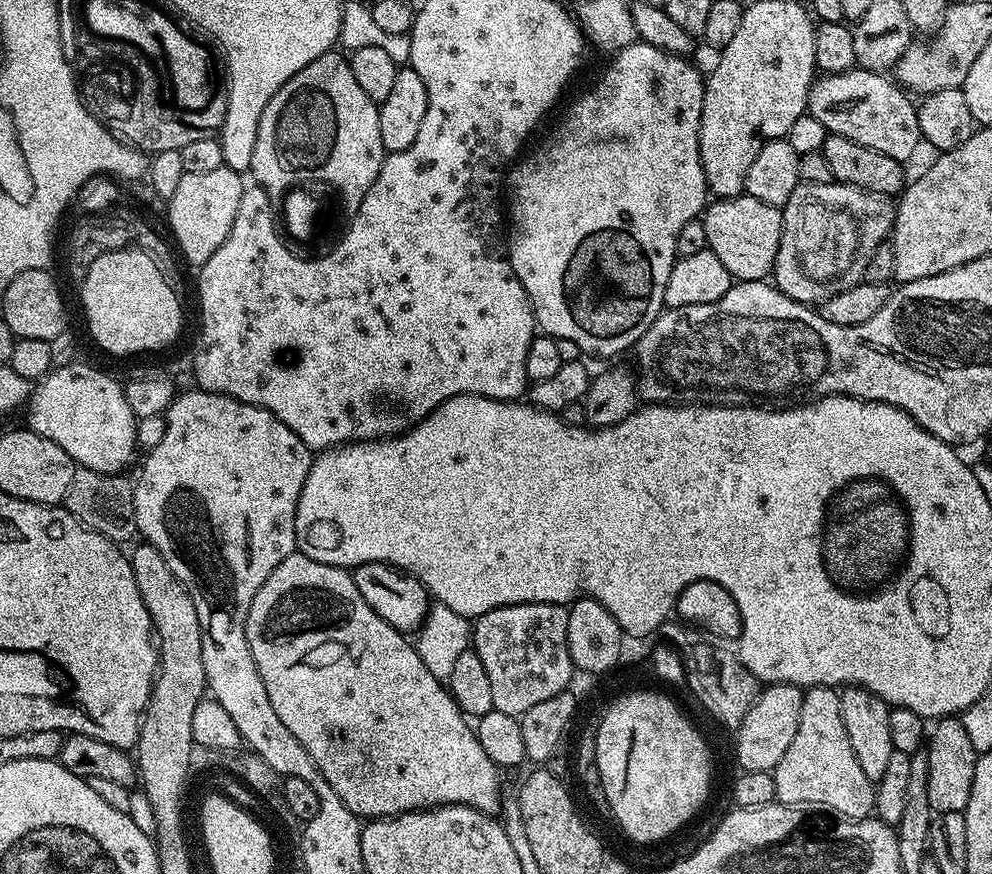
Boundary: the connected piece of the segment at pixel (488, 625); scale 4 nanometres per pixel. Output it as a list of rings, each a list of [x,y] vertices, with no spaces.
[[[511,604],[475,617],[470,644],[478,658],[482,658],[495,711],[518,718],[537,702],[546,702],[546,698],[554,698],[554,694],[569,691],[574,669],[566,642],[567,625],[568,608],[562,604]]]

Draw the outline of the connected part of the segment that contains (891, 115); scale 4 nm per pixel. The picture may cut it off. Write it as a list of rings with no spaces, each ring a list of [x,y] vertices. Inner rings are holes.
[[[857,66],[847,72],[824,74],[813,80],[807,115],[818,118],[831,135],[850,138],[858,142],[858,146],[866,146],[870,150],[890,154],[890,158],[895,160],[908,162],[916,147],[922,144],[917,105],[914,100],[912,104],[911,99],[913,97],[887,75],[867,72]]]

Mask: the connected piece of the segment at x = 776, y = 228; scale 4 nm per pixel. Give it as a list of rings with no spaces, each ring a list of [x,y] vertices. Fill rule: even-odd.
[[[741,194],[713,199],[705,207],[702,219],[706,226],[707,251],[716,255],[733,278],[737,281],[763,280],[771,273],[782,238],[784,213],[781,209]]]

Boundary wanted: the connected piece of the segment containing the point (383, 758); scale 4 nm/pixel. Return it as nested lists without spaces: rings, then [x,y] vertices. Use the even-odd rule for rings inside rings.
[[[300,551],[281,562],[262,582],[258,594],[254,594],[254,602],[250,606],[250,614],[246,618],[246,642],[250,646],[250,654],[256,663],[258,674],[262,674],[262,686],[266,686],[266,694],[270,698],[270,706],[282,718],[286,730],[306,746],[306,754],[314,762],[314,766],[334,786],[334,794],[350,806],[350,810],[358,817],[378,820],[386,816],[401,816],[404,812],[419,812],[425,808],[439,808],[441,804],[465,804],[479,812],[496,814],[502,808],[502,791],[500,792],[500,776],[502,770],[486,755],[486,750],[478,746],[473,725],[469,723],[456,699],[448,691],[445,681],[426,670],[426,662],[422,662],[420,651],[405,633],[394,630],[390,622],[382,622],[374,610],[358,594],[358,586],[354,586],[351,571],[338,566],[330,566],[326,562],[314,562],[314,558],[304,556]]]

